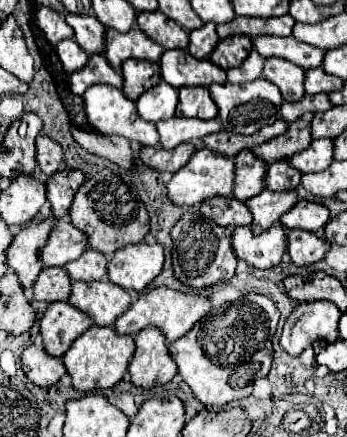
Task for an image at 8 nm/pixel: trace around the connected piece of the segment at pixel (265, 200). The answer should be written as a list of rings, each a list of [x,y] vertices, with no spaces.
[[[263,188],[261,194],[253,196],[251,200],[247,200],[245,204],[249,206],[249,210],[253,212],[253,222],[251,222],[251,230],[255,234],[271,228],[275,222],[279,222],[279,218],[291,208],[295,206],[295,202],[299,200],[297,190],[285,190],[285,192],[273,192],[269,188]]]

